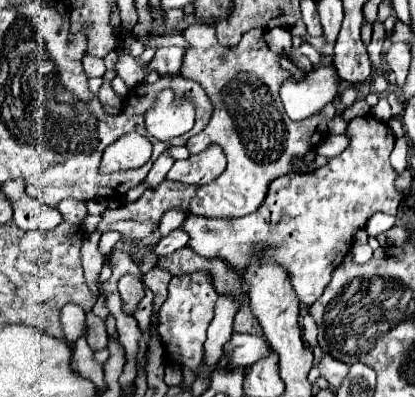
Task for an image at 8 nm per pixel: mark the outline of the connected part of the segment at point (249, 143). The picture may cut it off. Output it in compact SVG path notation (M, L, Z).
M204 23L188 27L182 35L192 49L186 51L180 73L186 79L202 83L214 105L208 127L200 135L190 137L186 147L190 153L202 153L210 145L220 145L228 159L226 171L218 179L198 187L190 201L190 213L220 219L244 217L262 205L268 185L274 179L302 171L294 165L294 157L304 157L310 149L320 145L328 133L328 121L336 115L336 107L328 105L322 113L304 121L288 119L282 111L278 87L288 77L300 79L302 71L286 55L268 49L262 29L244 33L242 41L234 47L222 47L216 41L214 27L210 29Z

